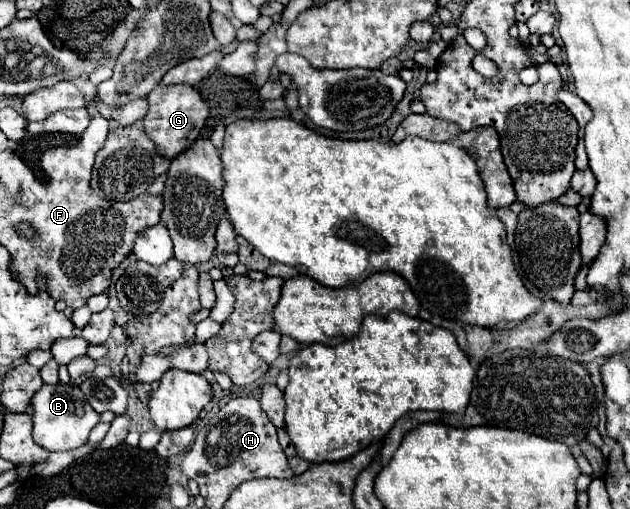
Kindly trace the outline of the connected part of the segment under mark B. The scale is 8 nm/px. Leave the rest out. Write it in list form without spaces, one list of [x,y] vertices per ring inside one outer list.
[[[56,383],[56,385],[42,385],[40,391],[34,393],[32,401],[32,439],[36,445],[44,447],[46,451],[70,451],[78,449],[86,443],[90,431],[100,421],[100,415],[90,407],[82,391],[72,383]]]

